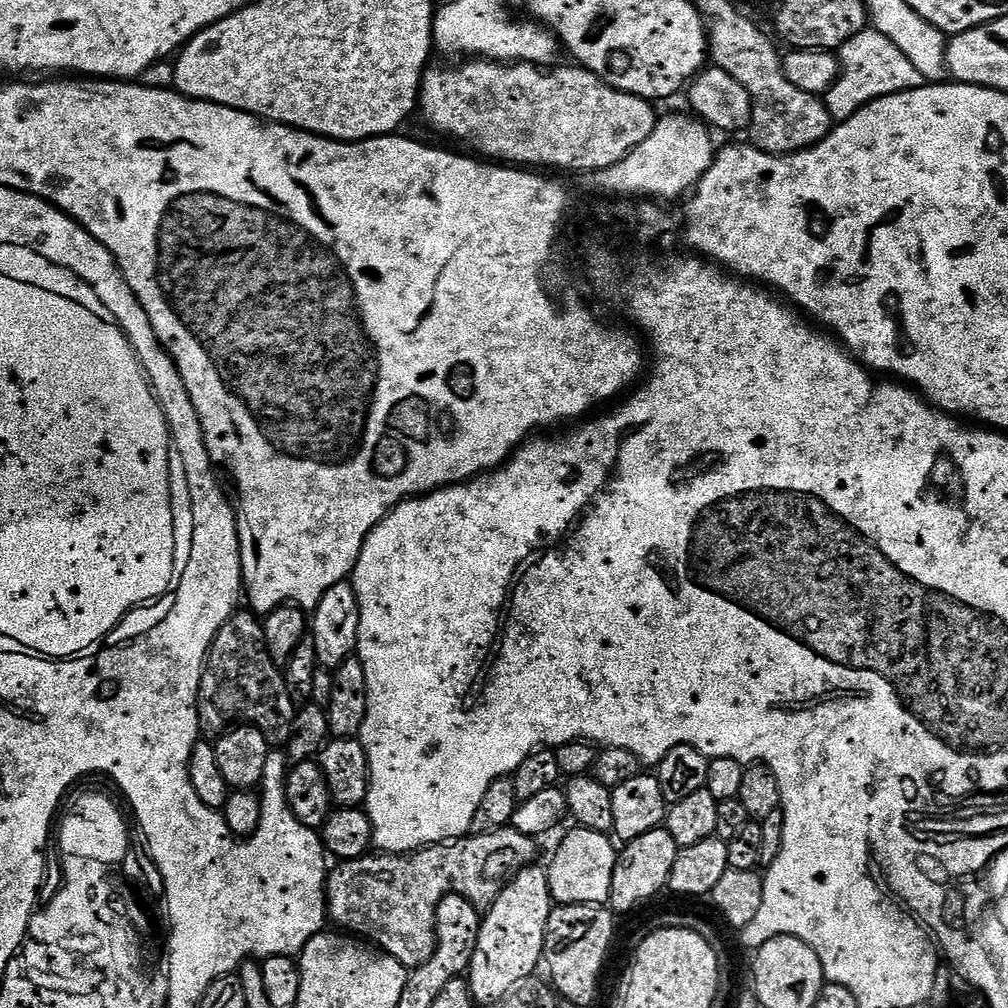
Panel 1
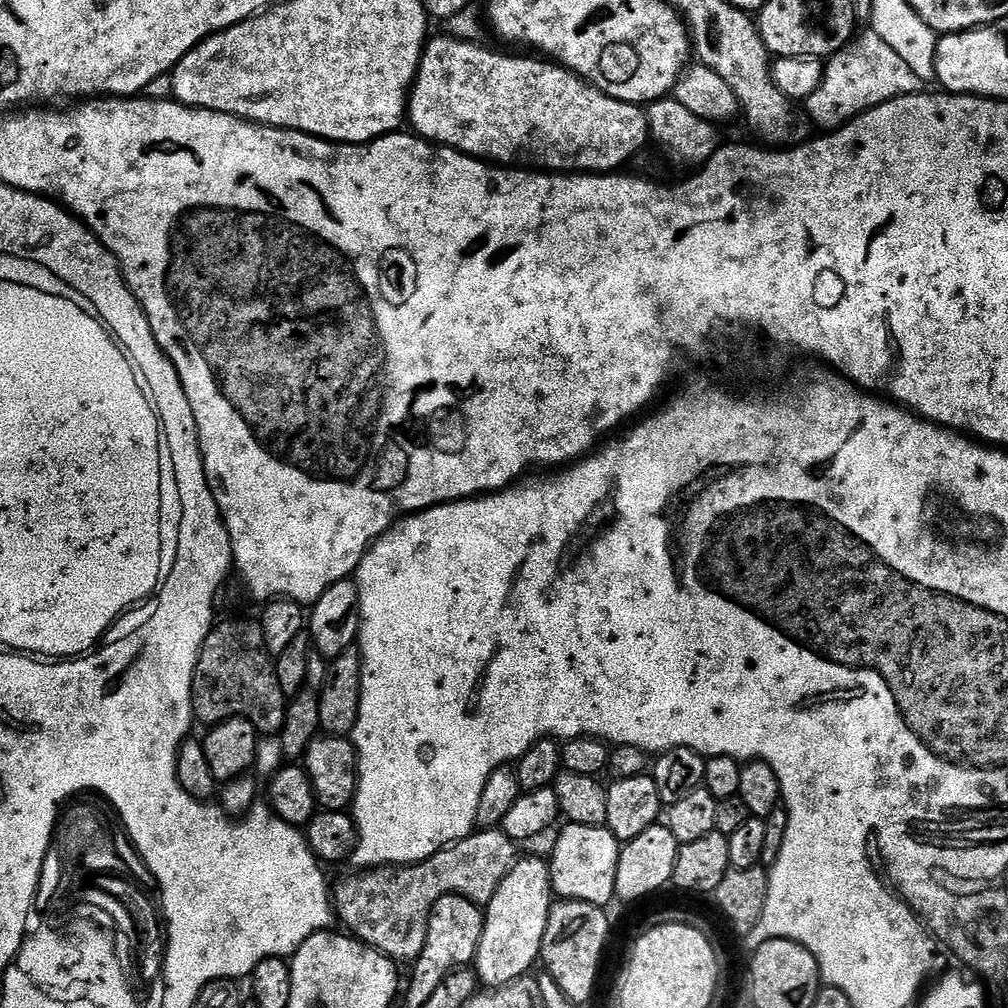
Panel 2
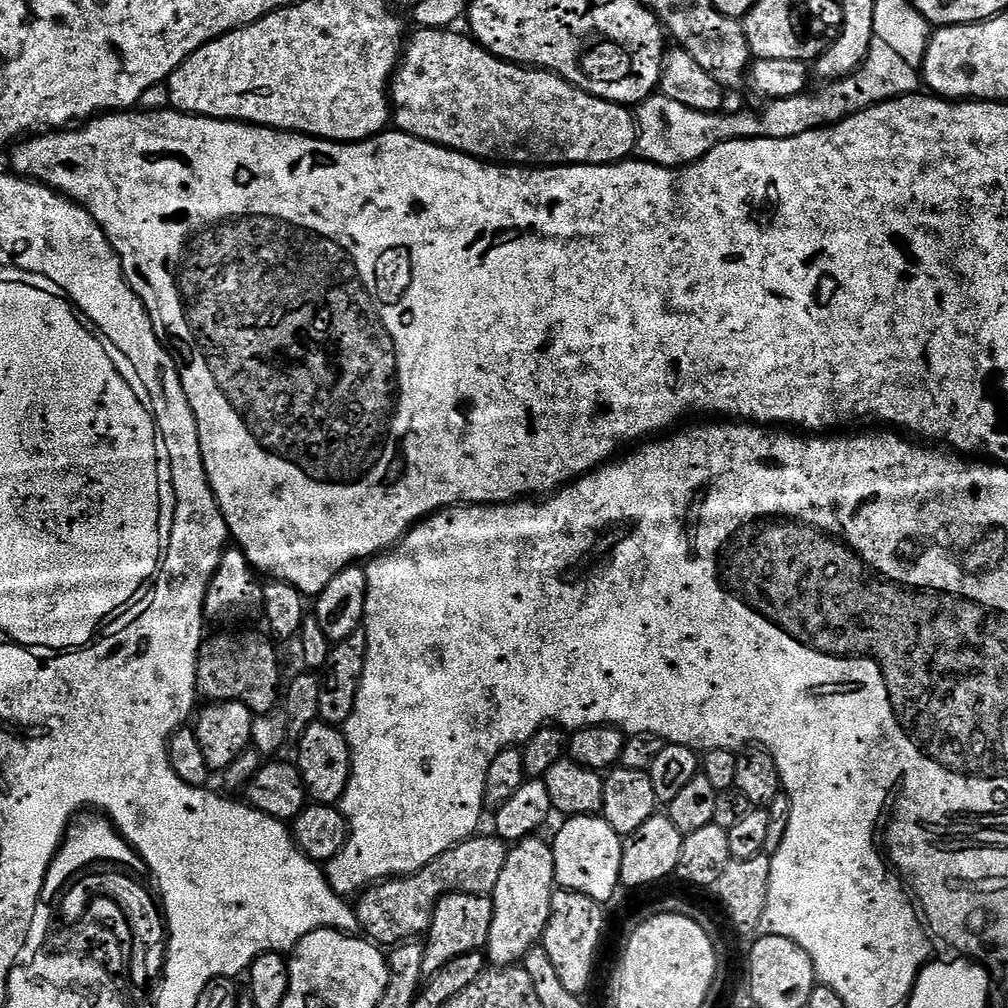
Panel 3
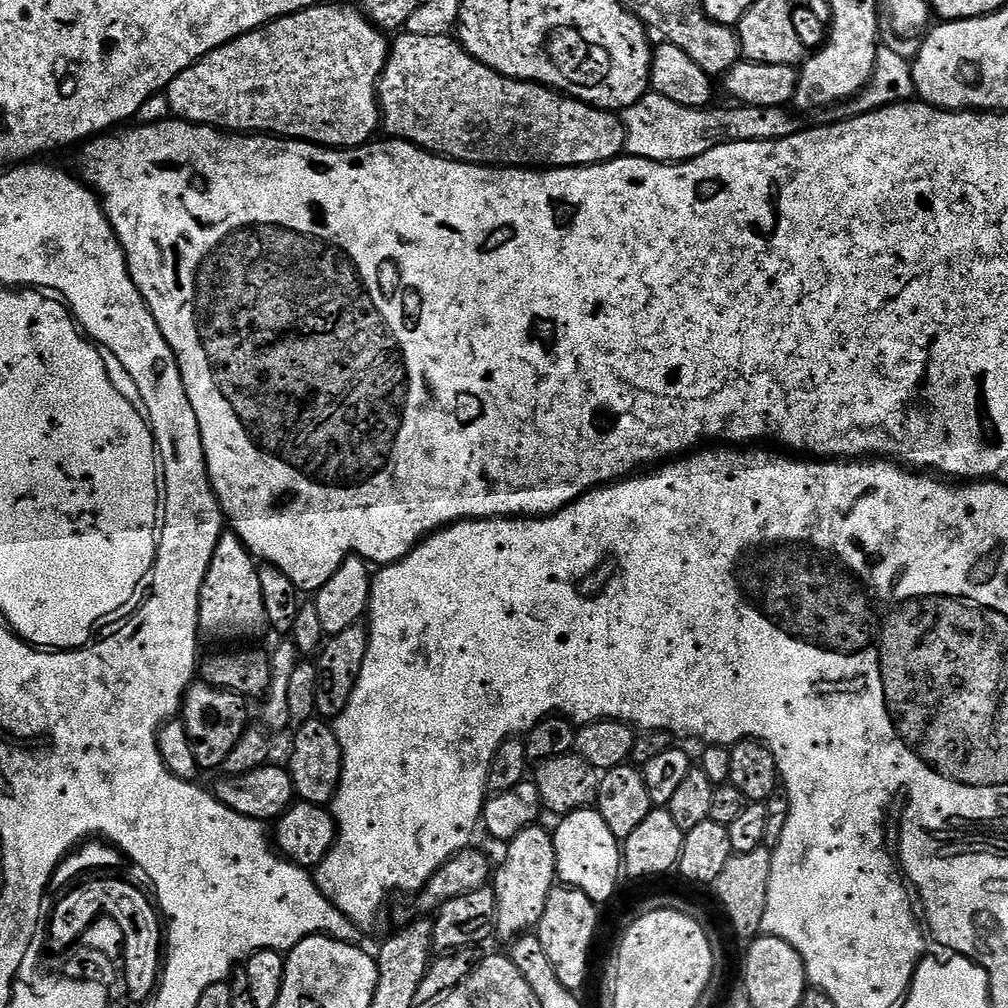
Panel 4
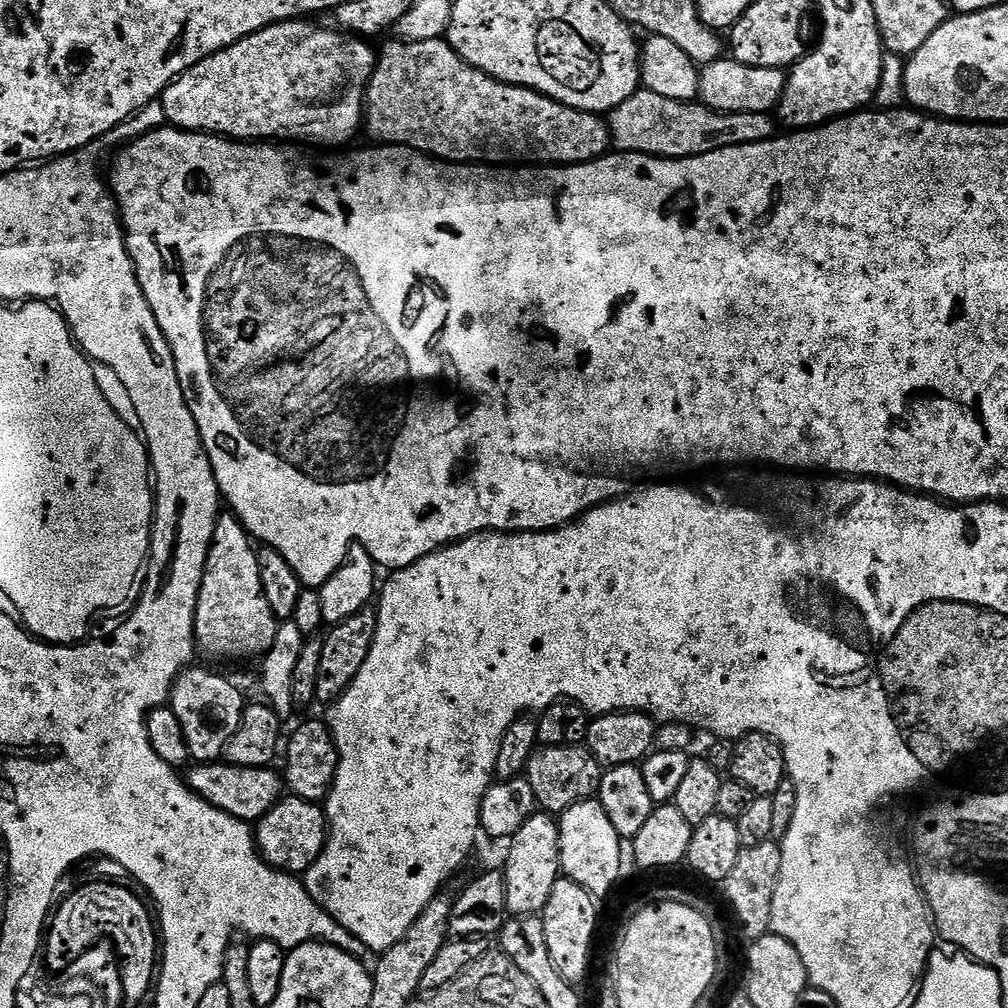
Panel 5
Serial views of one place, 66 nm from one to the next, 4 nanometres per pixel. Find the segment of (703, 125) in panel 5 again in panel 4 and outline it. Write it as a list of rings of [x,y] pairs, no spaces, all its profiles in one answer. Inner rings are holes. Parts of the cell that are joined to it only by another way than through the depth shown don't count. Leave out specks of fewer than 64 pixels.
[[[649,91],[638,102],[623,109],[622,119],[626,130],[624,147],[627,155],[646,158],[663,164],[680,164],[684,160],[693,160],[714,146],[730,142],[766,142],[790,138],[801,131],[799,115],[791,116],[787,107],[763,108],[740,104],[736,108],[687,108],[662,98],[658,93]]]

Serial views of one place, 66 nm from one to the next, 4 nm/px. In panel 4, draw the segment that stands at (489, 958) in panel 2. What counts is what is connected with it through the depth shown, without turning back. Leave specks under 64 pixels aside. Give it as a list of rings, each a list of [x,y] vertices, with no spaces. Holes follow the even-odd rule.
[[[533,826],[522,830],[513,840],[507,841],[508,853],[500,864],[500,869],[494,872],[494,887],[496,890],[496,901],[498,902],[498,918],[496,919],[496,936],[511,942],[517,936],[531,933],[539,925],[542,912],[546,910],[546,898],[550,898],[552,889],[557,883],[556,855],[554,854],[553,833],[548,832],[541,826]]]

